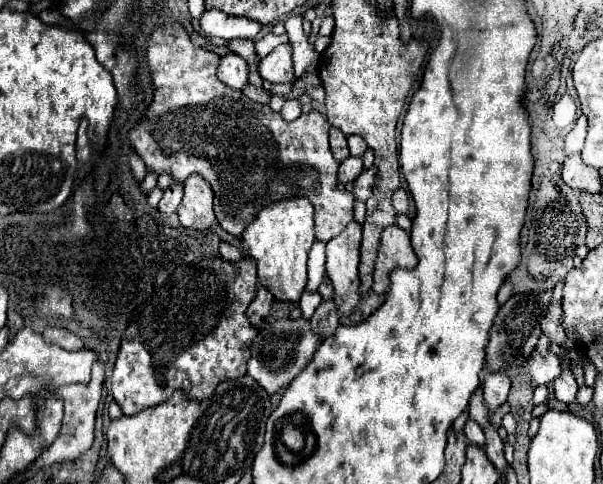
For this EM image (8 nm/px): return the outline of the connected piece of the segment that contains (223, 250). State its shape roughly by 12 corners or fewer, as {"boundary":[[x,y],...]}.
{"boundary":[[220,244],[220,256],[228,262],[242,260],[236,246]]}

